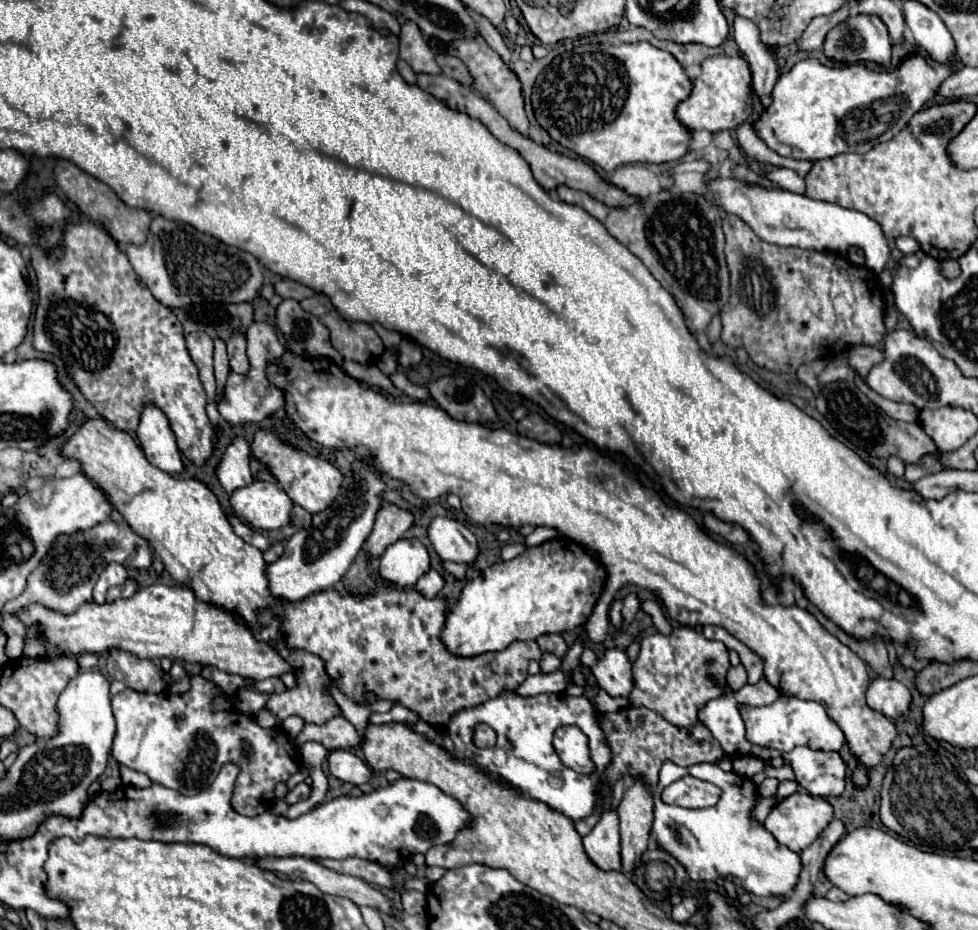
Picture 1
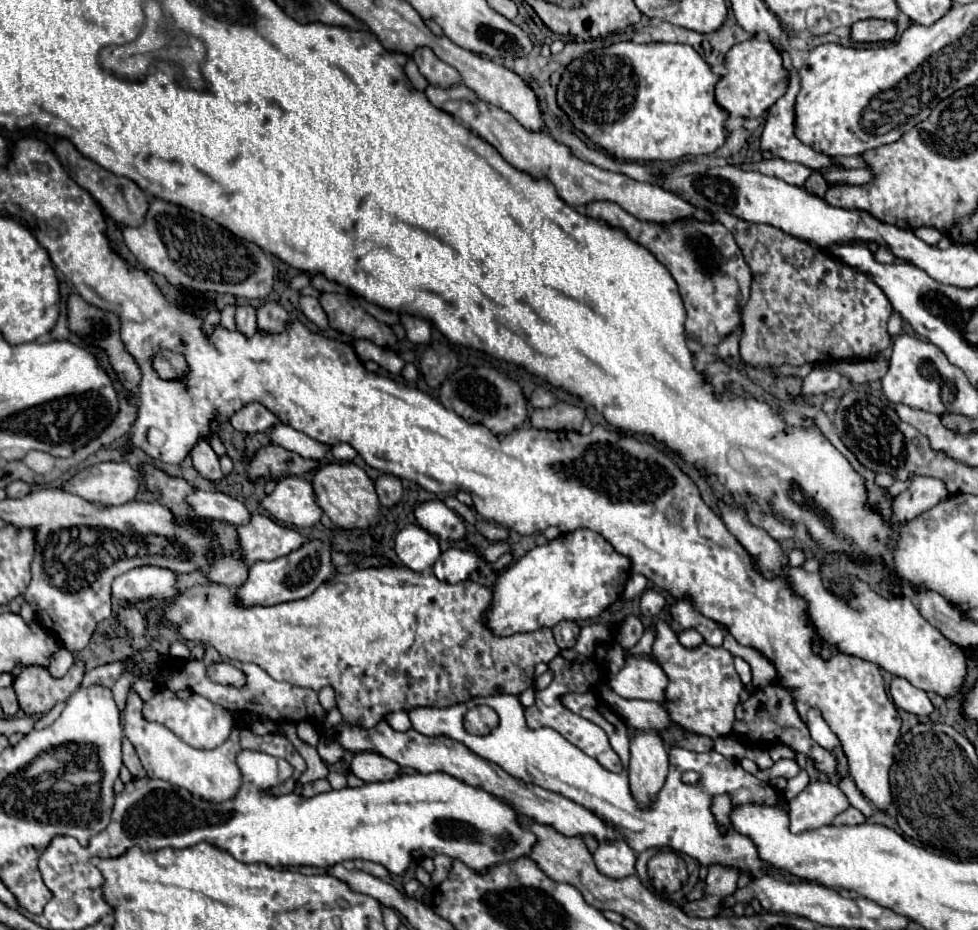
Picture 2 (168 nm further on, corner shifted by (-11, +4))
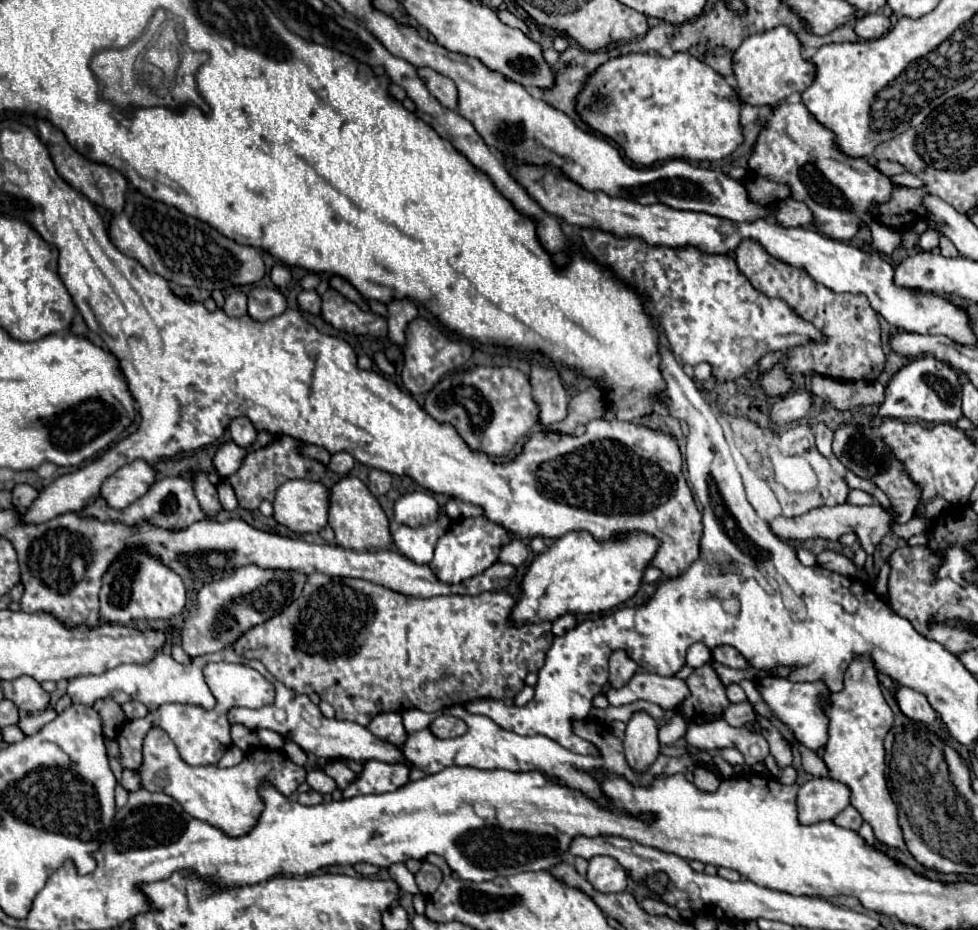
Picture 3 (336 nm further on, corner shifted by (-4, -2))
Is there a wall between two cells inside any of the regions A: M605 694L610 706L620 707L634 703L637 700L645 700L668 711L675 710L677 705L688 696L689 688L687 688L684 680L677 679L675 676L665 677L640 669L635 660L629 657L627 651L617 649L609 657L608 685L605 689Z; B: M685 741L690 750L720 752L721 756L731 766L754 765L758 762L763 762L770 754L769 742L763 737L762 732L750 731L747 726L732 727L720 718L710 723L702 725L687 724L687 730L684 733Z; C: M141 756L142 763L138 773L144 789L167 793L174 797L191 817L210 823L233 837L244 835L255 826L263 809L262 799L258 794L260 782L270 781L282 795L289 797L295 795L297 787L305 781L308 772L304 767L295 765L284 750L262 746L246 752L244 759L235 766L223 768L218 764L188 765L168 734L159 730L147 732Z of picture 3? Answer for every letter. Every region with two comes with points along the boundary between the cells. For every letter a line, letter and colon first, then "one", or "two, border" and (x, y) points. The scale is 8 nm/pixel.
A: two, border (639, 669), (623, 684), (617, 687), (608, 685)
B: two, border (719, 751), (726, 747), (734, 747), (741, 753), (746, 763)
C: one

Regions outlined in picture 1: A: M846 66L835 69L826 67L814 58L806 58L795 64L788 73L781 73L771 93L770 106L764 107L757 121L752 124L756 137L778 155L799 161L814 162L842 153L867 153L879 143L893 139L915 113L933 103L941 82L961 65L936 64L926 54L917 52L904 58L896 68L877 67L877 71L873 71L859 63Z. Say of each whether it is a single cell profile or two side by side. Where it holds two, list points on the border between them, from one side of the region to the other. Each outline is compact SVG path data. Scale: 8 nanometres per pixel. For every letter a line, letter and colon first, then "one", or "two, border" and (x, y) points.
A: one

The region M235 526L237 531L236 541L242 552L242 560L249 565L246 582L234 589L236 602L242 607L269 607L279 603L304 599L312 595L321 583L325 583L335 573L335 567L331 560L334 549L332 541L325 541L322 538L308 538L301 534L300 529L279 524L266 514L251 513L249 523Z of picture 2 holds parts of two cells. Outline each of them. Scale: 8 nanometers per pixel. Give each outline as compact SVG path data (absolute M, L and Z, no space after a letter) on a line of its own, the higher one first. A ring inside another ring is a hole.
M251 513L249 523L235 526L237 531L236 541L242 552L242 560L249 566L258 561L273 561L284 557L292 551L298 550L303 544L309 543L312 539L312 537L308 538L302 535L300 529L279 524L266 514Z
M312 538L309 543L303 544L298 550L292 551L284 557L273 561L252 563L248 569L246 582L234 589L236 602L247 608L269 607L312 595L321 583L325 583L335 573L335 567L331 560L333 549L332 541Z

